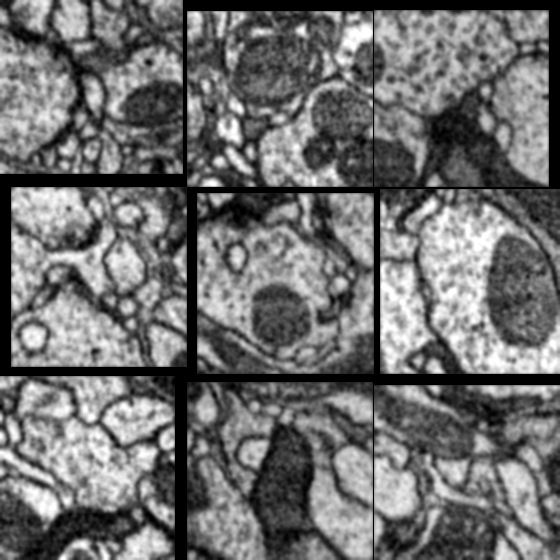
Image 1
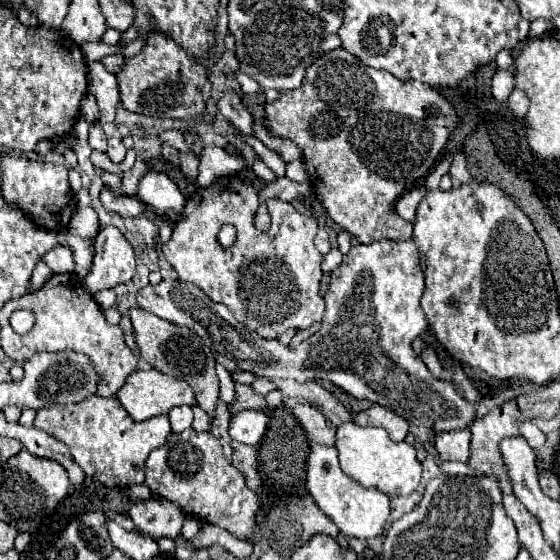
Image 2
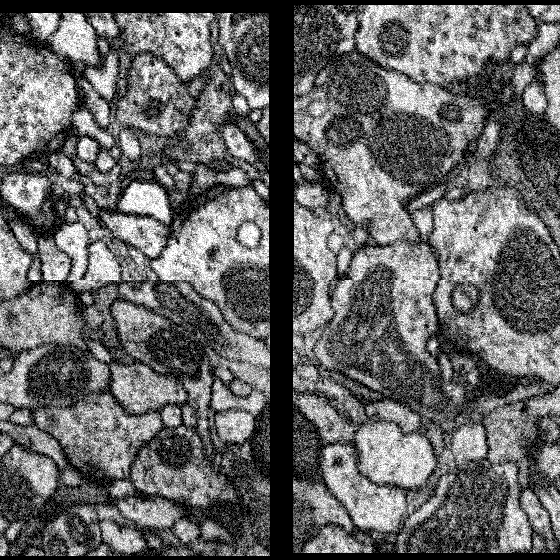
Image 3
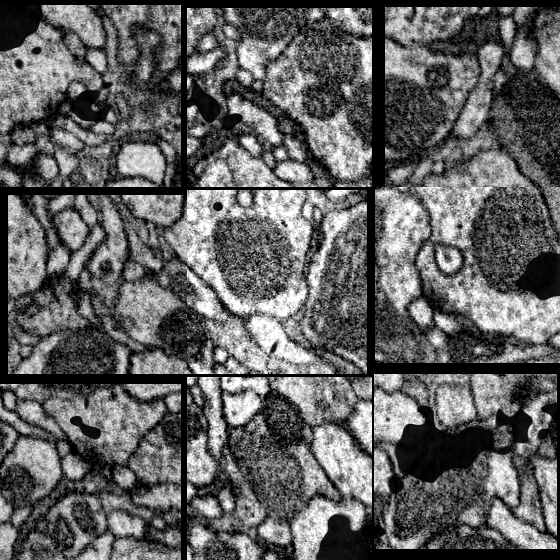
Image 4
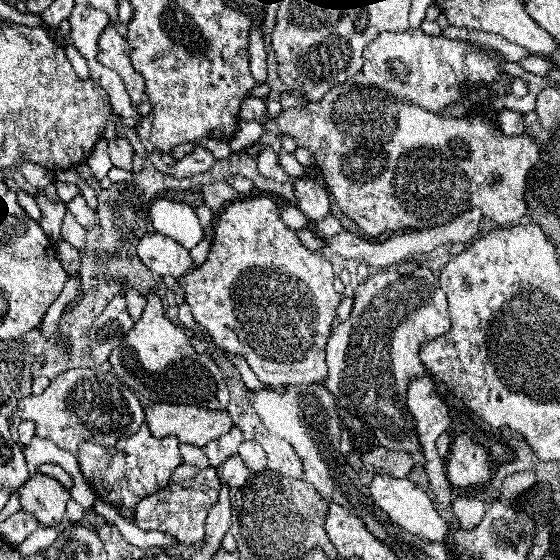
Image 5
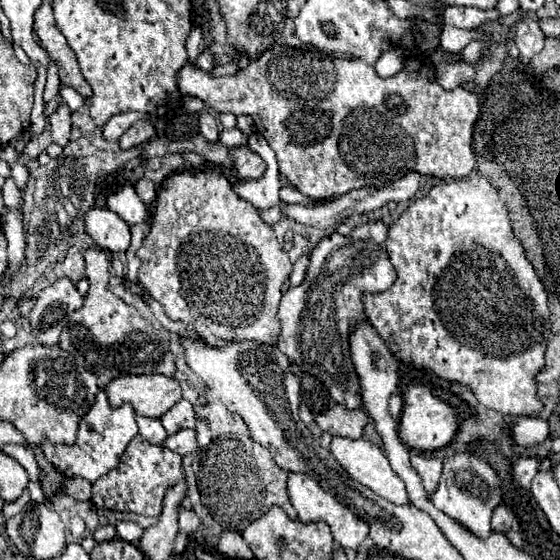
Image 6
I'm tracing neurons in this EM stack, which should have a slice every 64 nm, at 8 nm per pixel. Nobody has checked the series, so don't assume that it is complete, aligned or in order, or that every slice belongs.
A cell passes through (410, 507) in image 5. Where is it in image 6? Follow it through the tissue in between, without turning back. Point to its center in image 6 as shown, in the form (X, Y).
(363, 460)

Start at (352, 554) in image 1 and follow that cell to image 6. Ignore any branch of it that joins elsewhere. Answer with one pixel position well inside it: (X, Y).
(313, 504)

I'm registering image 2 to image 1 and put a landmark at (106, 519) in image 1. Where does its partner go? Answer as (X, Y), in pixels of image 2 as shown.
(115, 496)

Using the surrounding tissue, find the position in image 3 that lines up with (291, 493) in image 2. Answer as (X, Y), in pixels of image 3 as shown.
(304, 486)

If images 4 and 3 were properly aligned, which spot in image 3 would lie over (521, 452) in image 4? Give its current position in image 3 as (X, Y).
(536, 497)

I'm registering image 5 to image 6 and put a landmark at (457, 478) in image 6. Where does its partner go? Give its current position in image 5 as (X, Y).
(498, 525)

